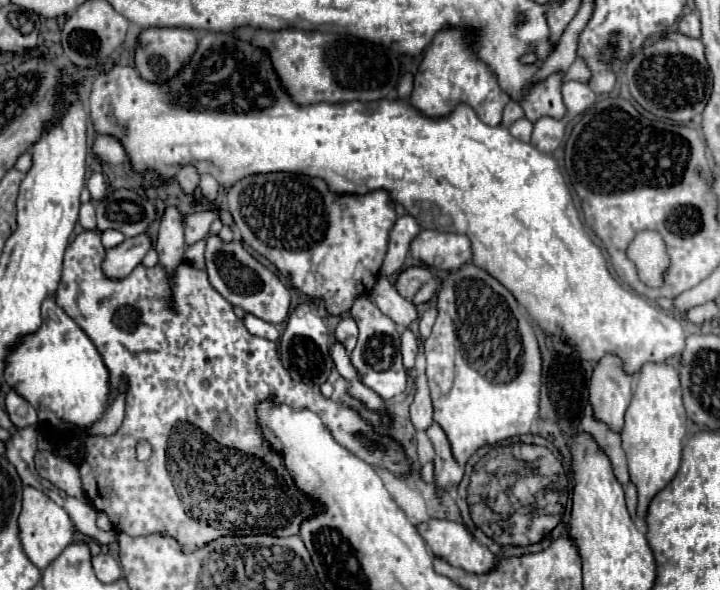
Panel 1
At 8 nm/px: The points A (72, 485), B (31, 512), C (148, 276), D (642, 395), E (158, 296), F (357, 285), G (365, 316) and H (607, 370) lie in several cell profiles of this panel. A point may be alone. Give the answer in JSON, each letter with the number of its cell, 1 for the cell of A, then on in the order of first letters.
{"A":1,"B":2,"C":3,"D":4,"E":3,"F":5,"G":6,"H":7}

